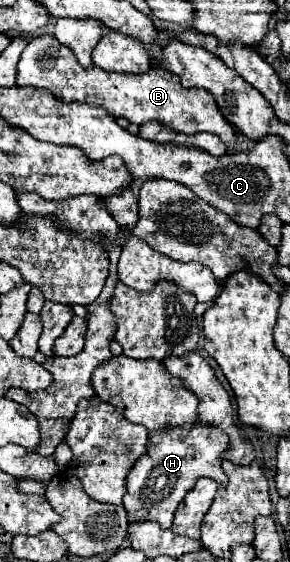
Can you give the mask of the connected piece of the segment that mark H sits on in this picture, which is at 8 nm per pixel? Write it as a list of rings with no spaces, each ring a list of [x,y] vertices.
[[[198,421],[192,431],[166,429],[166,433],[150,433],[148,453],[138,459],[126,477],[126,495],[122,505],[128,513],[128,521],[156,521],[162,529],[168,529],[178,503],[194,487],[198,477],[212,477],[218,483],[226,483],[226,475],[220,467],[222,449],[226,449],[226,435],[216,429],[202,429]]]

